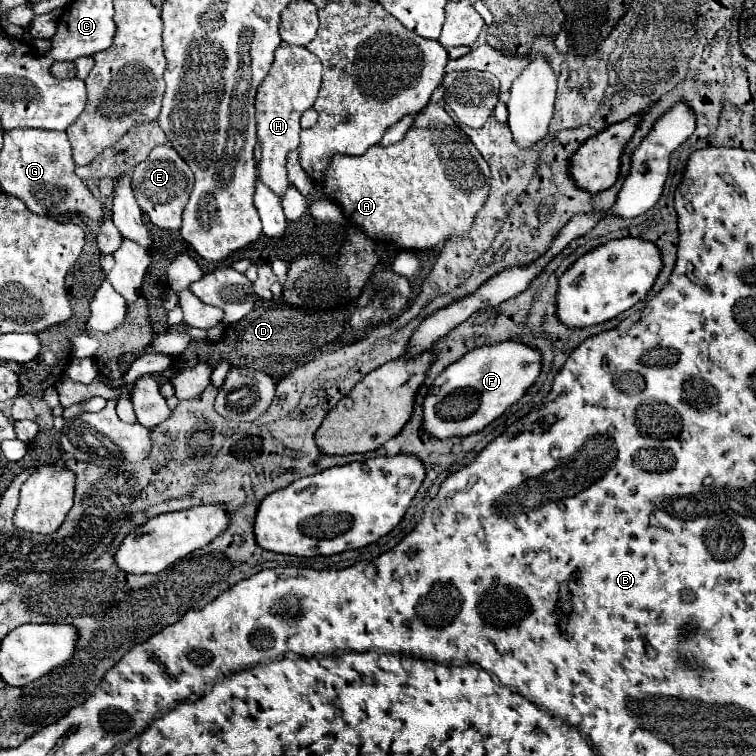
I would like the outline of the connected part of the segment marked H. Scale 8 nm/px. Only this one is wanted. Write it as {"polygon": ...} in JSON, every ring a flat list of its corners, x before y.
{"polygon":[[281,43,275,51,275,61,265,77,265,81,257,89,255,109,257,109,257,137,263,143,263,157,257,165,261,181,277,195,283,197,287,191,289,175,287,175,287,153,299,147,301,133,301,113,311,109,321,89,321,63,307,47,295,47]]}

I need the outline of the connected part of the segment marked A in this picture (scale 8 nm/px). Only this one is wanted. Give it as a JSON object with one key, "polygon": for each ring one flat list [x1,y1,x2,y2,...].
{"polygon":[[429,103,427,107,421,109,421,113,415,115,413,119,413,125,407,129,405,137,395,143,395,145,389,145,389,147,383,147,383,145,373,145,369,151,365,151,363,155,333,155,335,159,327,165,327,171,321,179,321,187,327,195,327,199,339,203,339,207,343,209,343,215,347,217,349,223,353,223,355,227,359,227,363,233,369,235,369,239,375,239,375,241,391,241,395,243,397,247,401,249,435,249,435,247,441,247,441,243,445,241,451,241,451,239,459,239,459,237,465,237,467,231,471,229,473,221,475,221,475,215,479,213,479,209,483,207,483,203,487,201,487,195,489,195,489,181,491,181,491,173,489,173,489,165,487,161,483,159,483,155,477,151,477,147,471,143,471,139,461,131,461,127,449,117,449,113,439,105,439,103]]}

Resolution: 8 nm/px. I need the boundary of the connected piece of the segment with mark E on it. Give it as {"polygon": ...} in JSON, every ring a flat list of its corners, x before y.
{"polygon":[[159,145,151,151,151,155,139,163,133,169,131,175,131,189,133,195,147,217,151,217,151,223,159,229,181,229,181,215,183,207,189,201,189,193,193,189,193,173,189,165,179,157,179,153,169,145]]}

